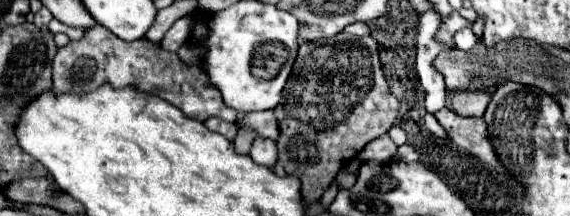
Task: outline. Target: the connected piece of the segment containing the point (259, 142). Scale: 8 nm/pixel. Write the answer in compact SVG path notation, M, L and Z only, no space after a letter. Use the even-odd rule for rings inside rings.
M257 137L253 141L253 147L251 147L251 153L249 157L259 163L259 165L265 165L265 167L273 167L275 161L277 161L277 147L273 145L275 141L271 139L265 139L265 137Z

